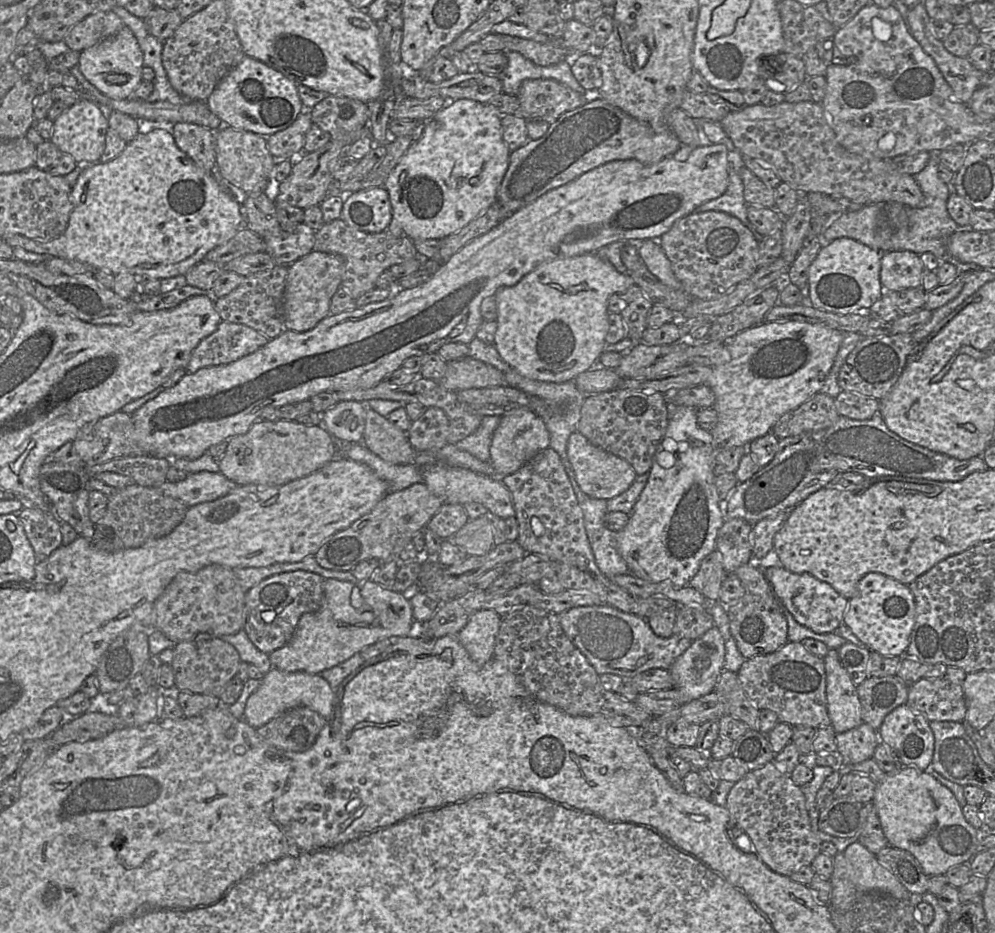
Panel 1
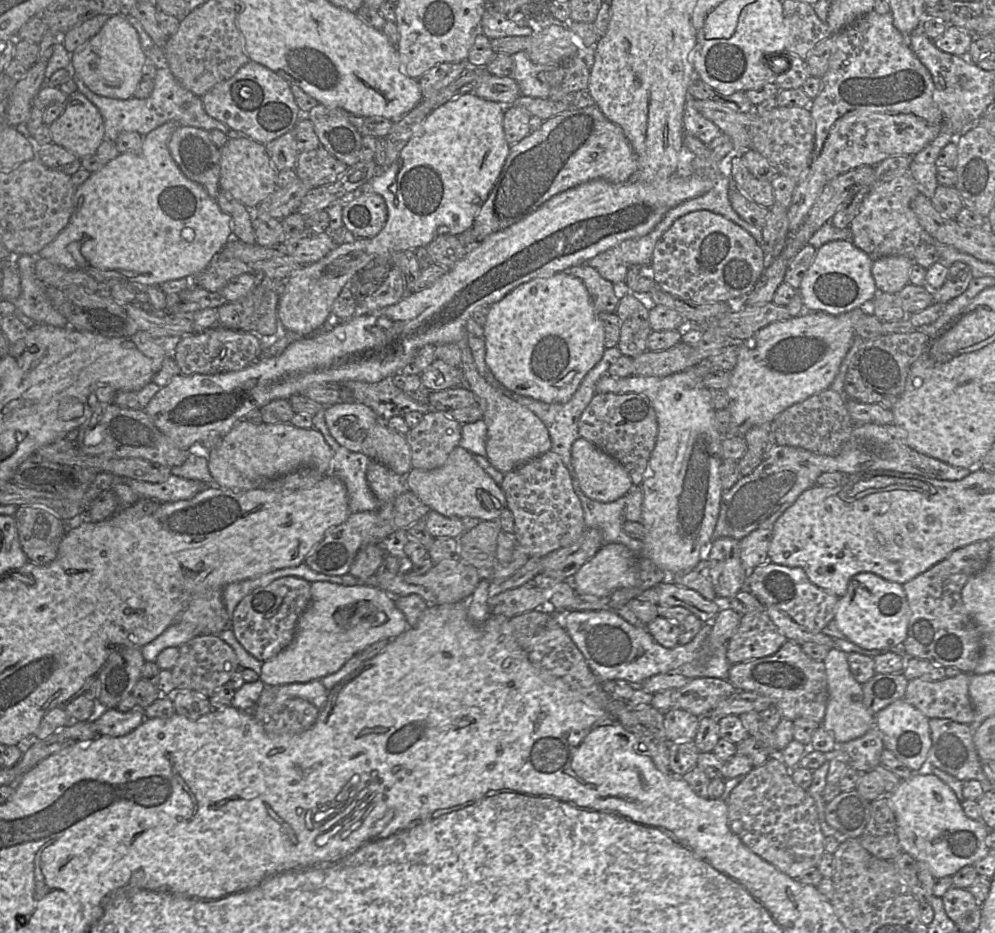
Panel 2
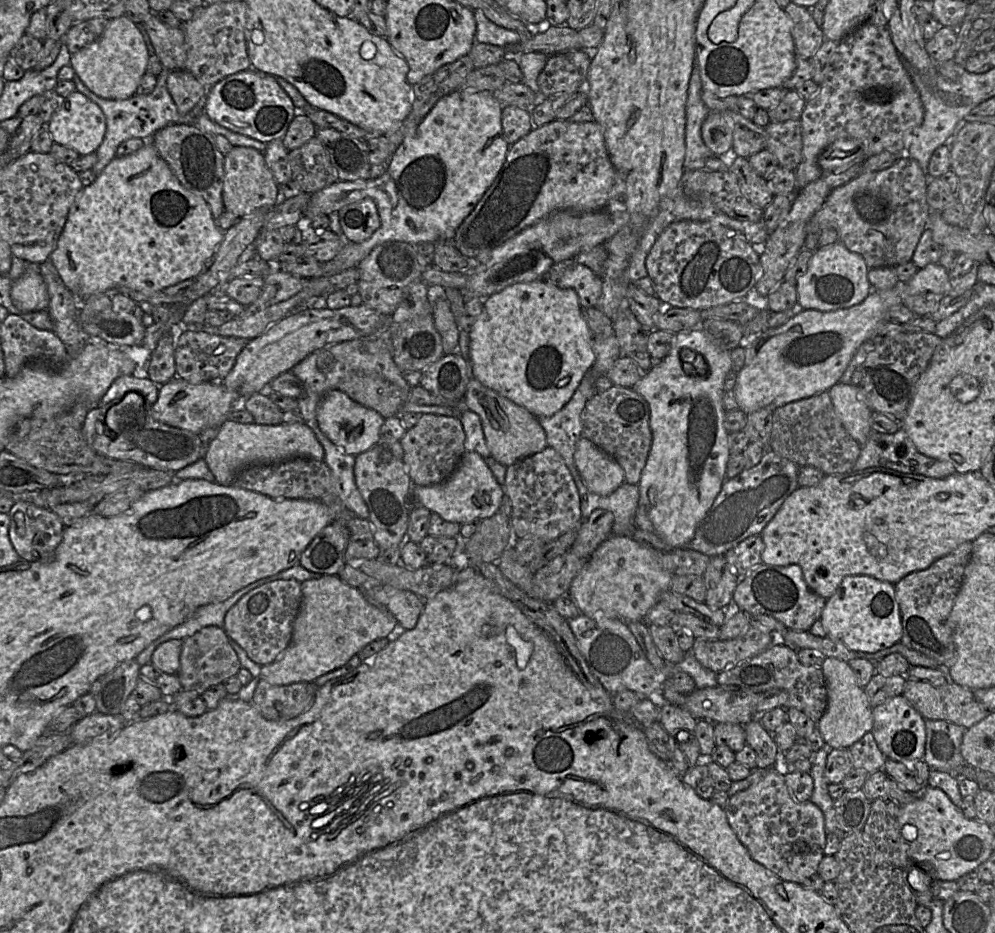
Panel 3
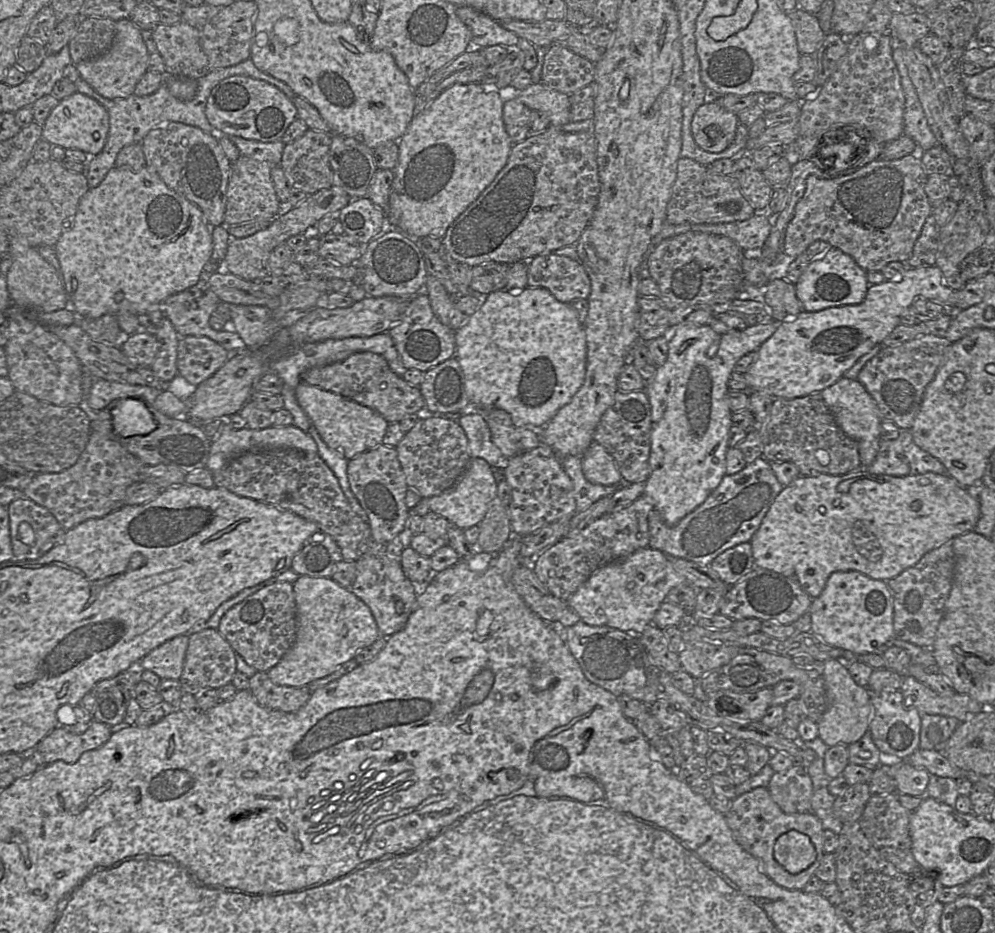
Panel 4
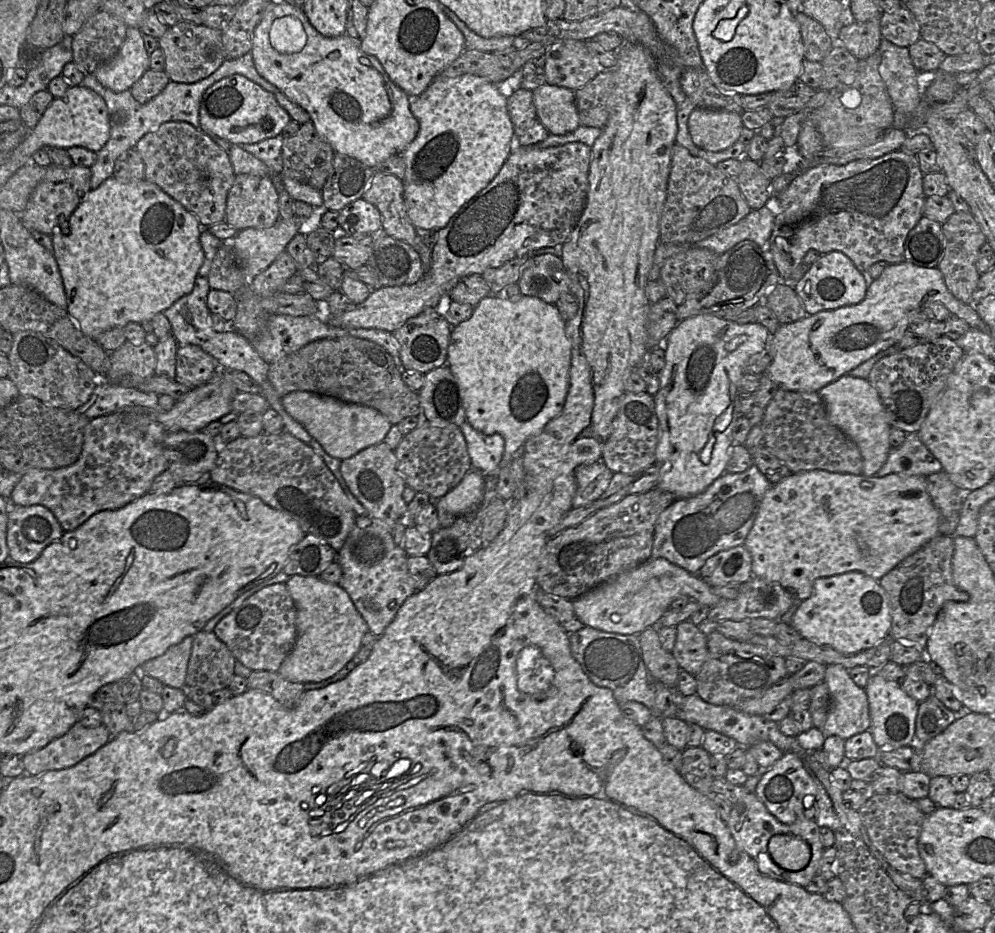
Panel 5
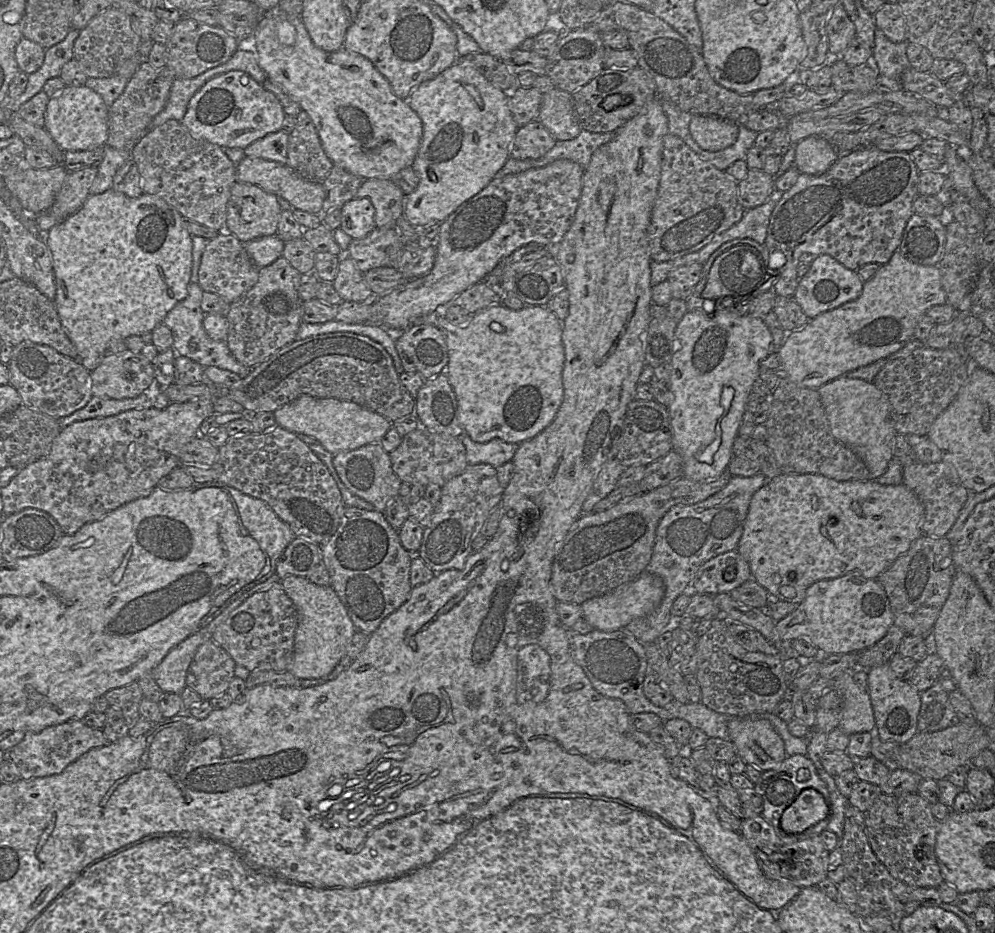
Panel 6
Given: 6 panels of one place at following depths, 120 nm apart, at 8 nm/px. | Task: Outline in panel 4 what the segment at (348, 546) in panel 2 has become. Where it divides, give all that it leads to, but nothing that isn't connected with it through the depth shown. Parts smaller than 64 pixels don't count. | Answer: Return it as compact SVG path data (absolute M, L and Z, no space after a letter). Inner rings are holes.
M318 530L295 555L290 569L300 576L331 577L334 564L341 560L341 551L334 539Z

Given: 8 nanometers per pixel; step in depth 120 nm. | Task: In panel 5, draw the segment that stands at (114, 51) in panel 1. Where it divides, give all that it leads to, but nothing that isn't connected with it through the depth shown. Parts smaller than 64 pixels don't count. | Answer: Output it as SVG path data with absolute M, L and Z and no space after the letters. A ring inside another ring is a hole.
M127 27L119 52L92 73L105 88L114 92L129 90L150 69L142 35L139 28Z

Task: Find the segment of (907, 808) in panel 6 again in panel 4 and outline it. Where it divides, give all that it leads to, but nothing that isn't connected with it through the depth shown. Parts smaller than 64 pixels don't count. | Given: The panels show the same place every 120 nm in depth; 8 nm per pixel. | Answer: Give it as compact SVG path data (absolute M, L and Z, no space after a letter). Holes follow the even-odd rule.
M897 793L871 795L859 819L863 833L880 855L892 863L898 871L908 875L917 872L921 867L912 853L909 833L911 812L900 803Z

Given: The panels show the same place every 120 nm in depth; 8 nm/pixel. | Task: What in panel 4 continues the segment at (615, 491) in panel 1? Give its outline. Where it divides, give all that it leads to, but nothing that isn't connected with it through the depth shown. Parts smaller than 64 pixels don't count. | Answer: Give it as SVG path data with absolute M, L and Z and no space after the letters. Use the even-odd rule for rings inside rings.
M593 441L581 456L582 471L585 478L593 484L620 486L622 476L614 458L607 450Z

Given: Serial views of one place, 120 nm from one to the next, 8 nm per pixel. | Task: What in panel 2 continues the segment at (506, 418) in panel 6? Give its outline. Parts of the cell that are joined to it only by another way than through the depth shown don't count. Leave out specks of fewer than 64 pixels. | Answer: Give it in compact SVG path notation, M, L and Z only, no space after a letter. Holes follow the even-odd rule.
M566 271L550 277L537 277L514 288L489 306L483 328L485 362L495 379L514 393L545 403L568 402L605 351L604 326L589 292L581 279Z

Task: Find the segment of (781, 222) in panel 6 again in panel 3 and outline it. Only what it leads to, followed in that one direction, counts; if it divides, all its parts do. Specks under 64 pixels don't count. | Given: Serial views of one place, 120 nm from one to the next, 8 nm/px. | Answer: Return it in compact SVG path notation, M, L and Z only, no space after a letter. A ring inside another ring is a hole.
M907 154L889 168L866 172L862 171L846 184L836 187L828 194L822 207L813 215L807 225L808 233L820 233L824 229L837 231L838 241L851 252L860 254L870 268L895 267L912 260L923 231L928 228L931 208L927 202L929 177L920 164Z

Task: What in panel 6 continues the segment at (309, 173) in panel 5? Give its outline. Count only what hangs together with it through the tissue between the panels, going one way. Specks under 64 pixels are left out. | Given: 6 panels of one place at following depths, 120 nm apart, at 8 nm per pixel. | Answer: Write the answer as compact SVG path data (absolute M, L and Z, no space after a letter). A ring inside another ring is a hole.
M302 110L289 135L286 164L303 177L323 182L333 168L332 160L323 149L318 132L308 115Z

